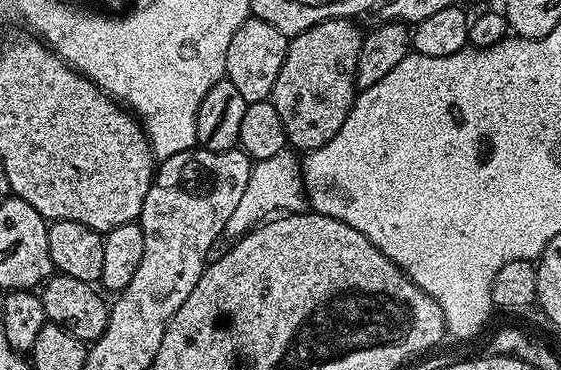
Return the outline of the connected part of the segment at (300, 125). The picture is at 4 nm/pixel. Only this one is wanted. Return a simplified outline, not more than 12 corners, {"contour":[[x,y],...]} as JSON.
{"contour":[[326,19],[289,40],[272,102],[287,144],[332,141],[364,35]]}

